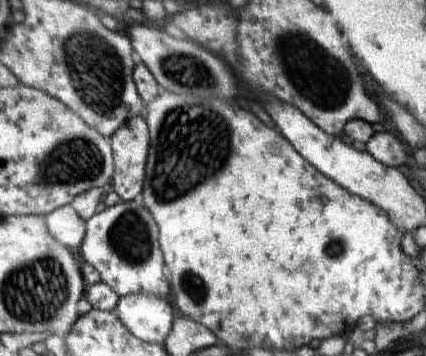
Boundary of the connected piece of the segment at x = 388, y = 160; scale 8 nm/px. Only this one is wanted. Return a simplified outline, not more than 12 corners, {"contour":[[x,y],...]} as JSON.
{"contour":[[375,132],[366,152],[385,167],[407,162],[405,145],[389,132]]}

